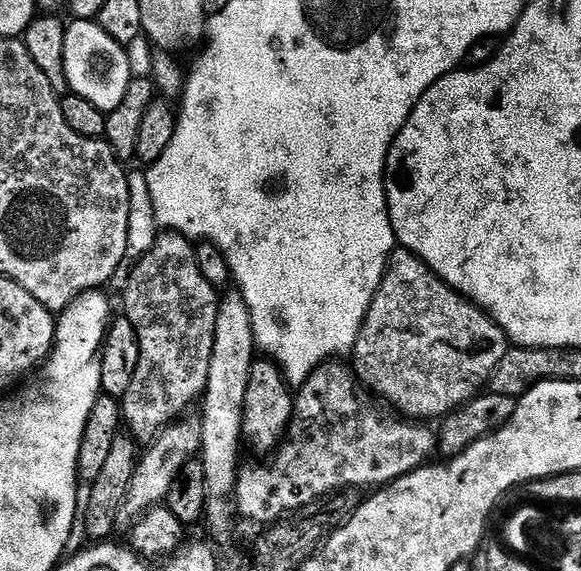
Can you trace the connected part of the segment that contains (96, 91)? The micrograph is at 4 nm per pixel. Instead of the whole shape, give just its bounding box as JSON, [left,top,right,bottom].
[63,20,135,115]

